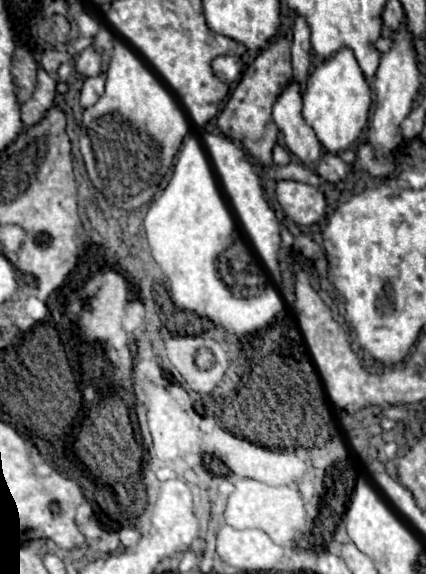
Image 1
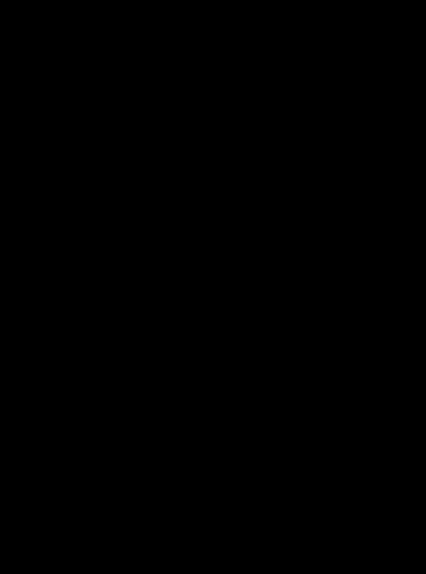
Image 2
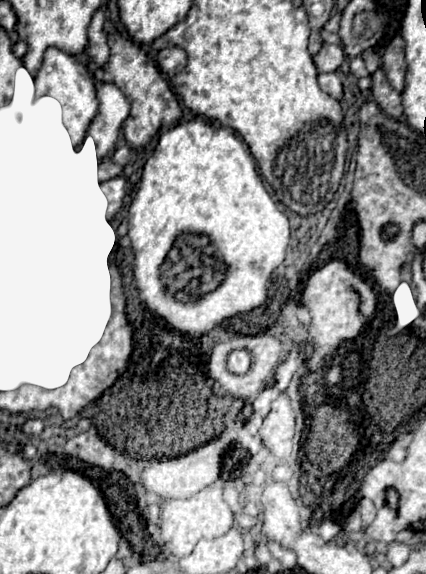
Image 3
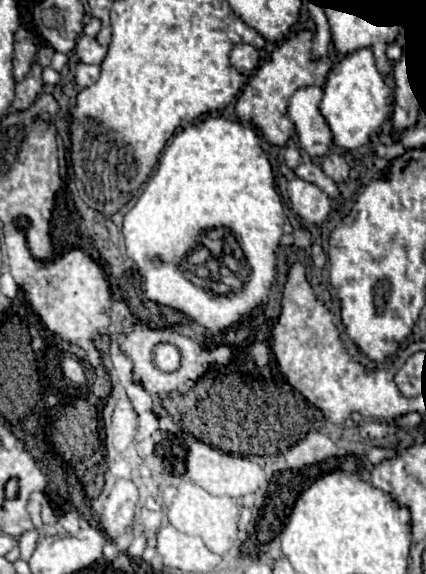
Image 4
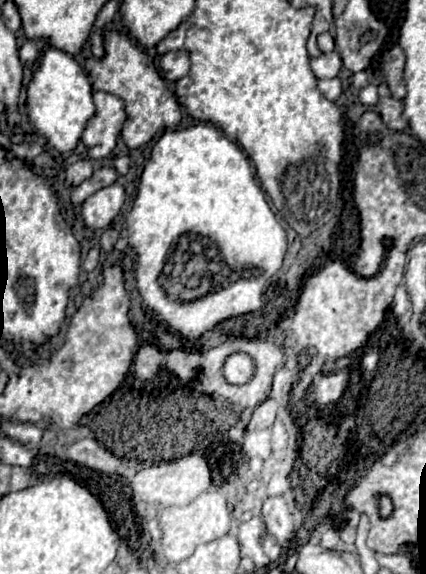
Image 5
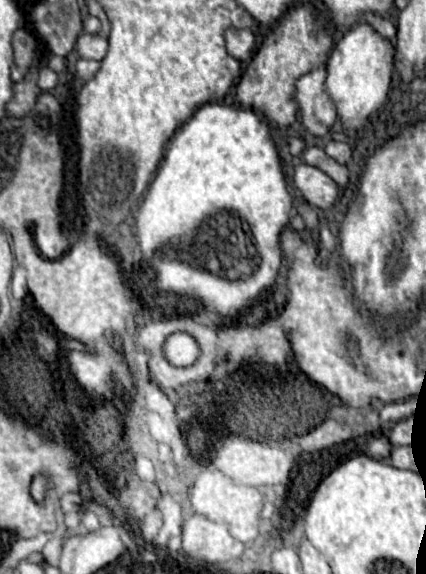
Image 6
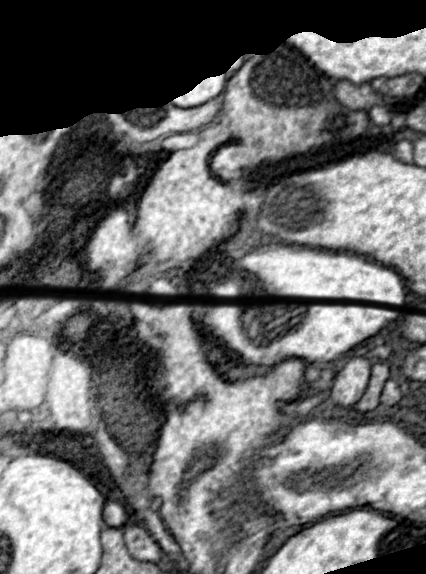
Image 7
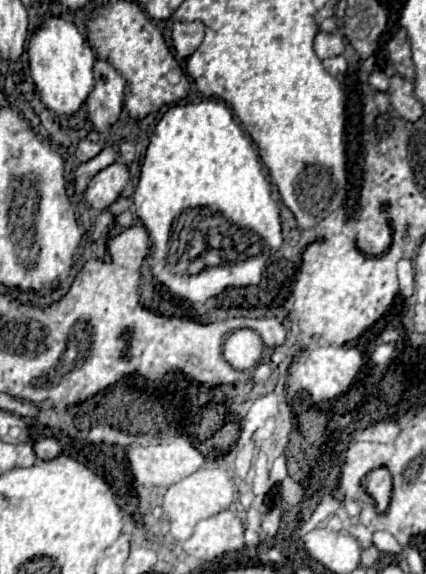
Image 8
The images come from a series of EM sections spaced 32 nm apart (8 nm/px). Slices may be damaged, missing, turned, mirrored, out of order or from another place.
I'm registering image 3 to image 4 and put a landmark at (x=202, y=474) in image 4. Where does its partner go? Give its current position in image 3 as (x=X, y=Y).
(x=200, y=476)

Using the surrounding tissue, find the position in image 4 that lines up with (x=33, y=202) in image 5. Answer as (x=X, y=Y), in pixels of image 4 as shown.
(x=379, y=199)

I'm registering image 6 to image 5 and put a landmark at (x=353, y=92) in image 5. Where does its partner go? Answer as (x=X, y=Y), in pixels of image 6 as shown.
(x=63, y=75)

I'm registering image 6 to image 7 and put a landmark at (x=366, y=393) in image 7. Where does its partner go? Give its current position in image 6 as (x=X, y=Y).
(x=332, y=174)

